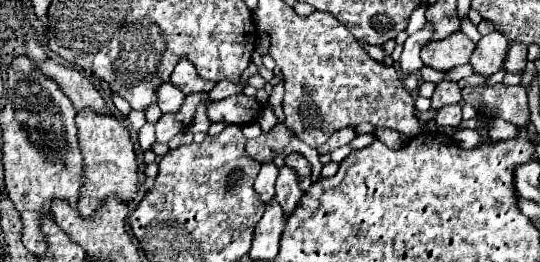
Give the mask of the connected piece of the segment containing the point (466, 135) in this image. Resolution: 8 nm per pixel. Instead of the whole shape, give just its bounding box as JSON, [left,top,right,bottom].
[454,129,482,149]

